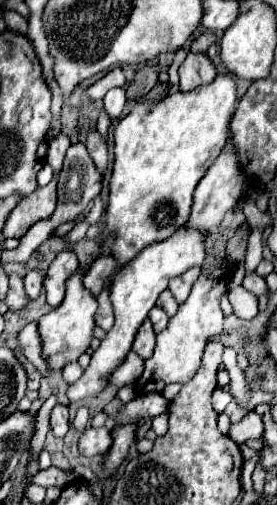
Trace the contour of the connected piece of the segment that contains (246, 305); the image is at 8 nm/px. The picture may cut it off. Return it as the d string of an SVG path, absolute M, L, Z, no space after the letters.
M242 285L234 291L228 291L228 299L234 307L234 315L240 319L252 319L254 315L258 315L258 299L248 293Z

